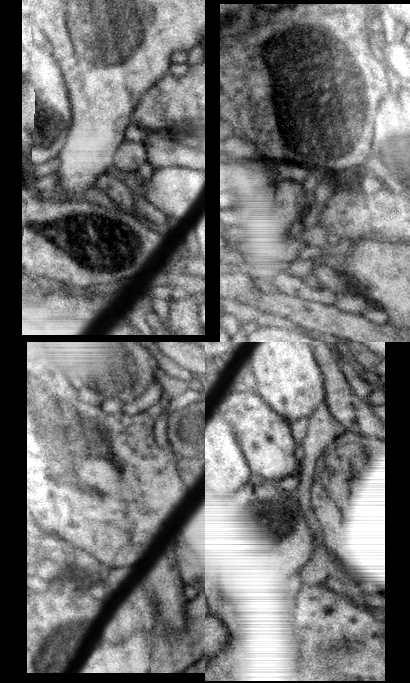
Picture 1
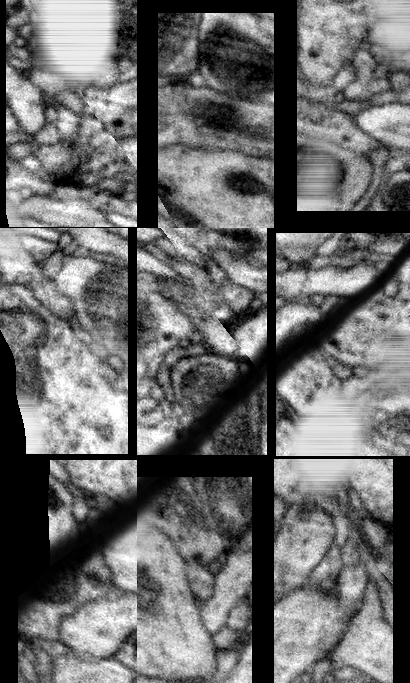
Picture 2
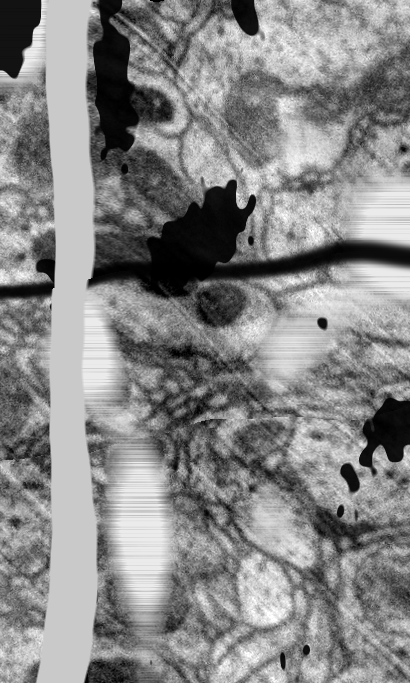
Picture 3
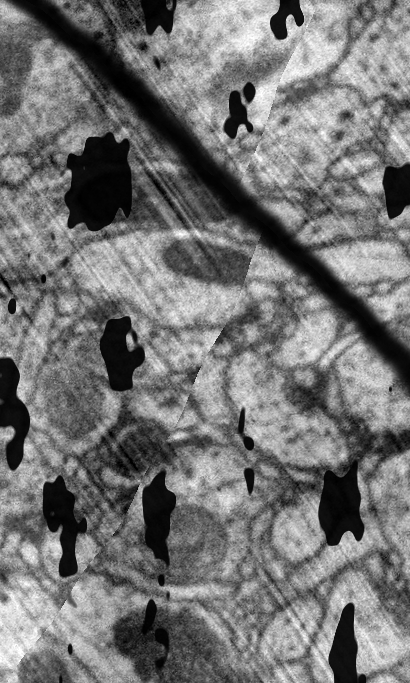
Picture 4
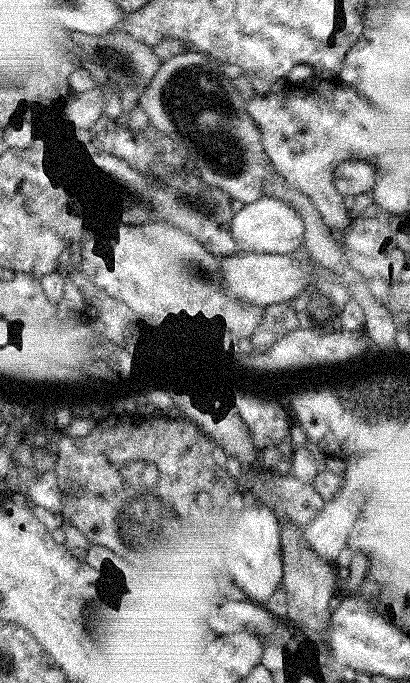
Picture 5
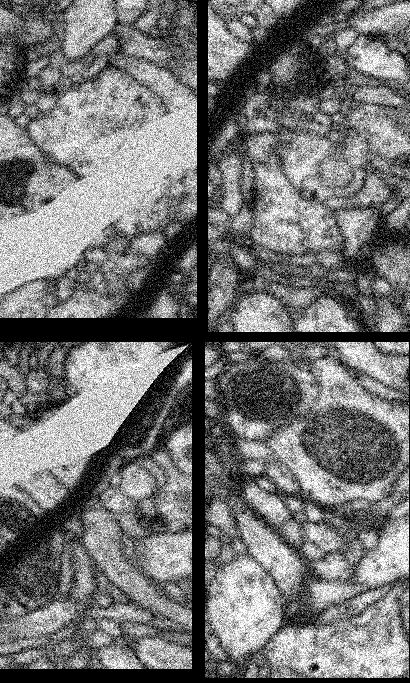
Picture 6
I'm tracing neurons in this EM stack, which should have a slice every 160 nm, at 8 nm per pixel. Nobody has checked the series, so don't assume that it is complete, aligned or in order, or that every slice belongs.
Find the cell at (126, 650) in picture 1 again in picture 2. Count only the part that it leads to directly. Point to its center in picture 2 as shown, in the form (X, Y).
(93, 634)

